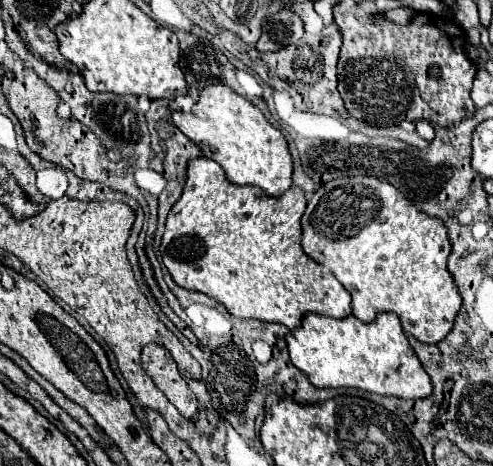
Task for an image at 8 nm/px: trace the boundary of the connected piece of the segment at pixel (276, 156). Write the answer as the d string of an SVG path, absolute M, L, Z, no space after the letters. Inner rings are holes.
M208 85L198 103L188 111L172 113L174 125L190 137L206 157L214 159L228 175L232 183L256 185L268 195L282 195L292 187L294 161L288 149L288 141L280 129L272 127L264 113L248 99L240 97L226 85Z

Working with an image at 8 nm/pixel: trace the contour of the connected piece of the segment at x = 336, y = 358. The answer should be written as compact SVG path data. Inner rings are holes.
M310 313L302 319L300 327L292 329L286 335L286 343L290 349L292 363L308 375L308 379L314 387L320 387L320 389L322 387L358 387L358 389L364 389L370 393L392 395L398 399L424 399L432 393L430 375L424 371L412 345L408 343L408 337L406 337L396 313L380 313L370 323L360 321L354 315L348 315L344 319L332 319L332 317Z

